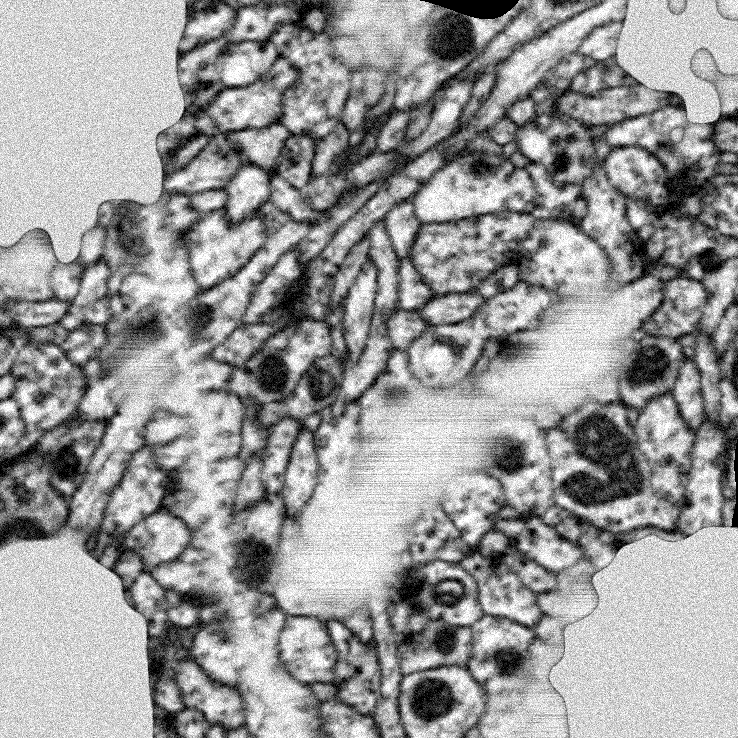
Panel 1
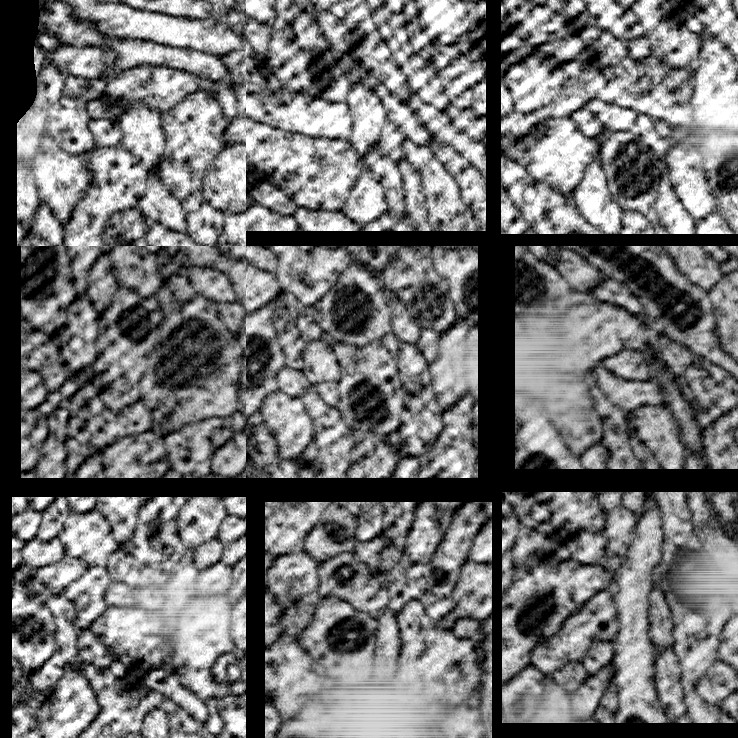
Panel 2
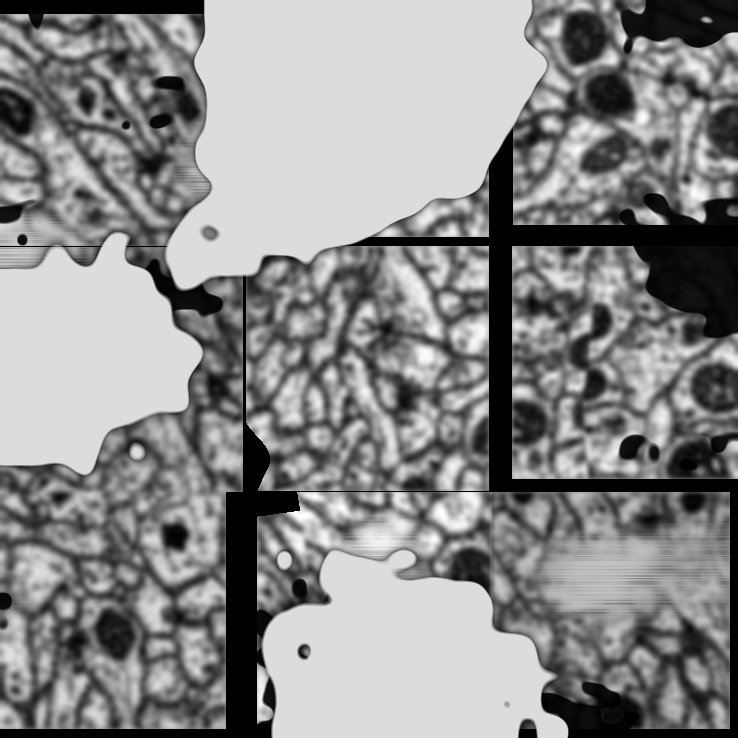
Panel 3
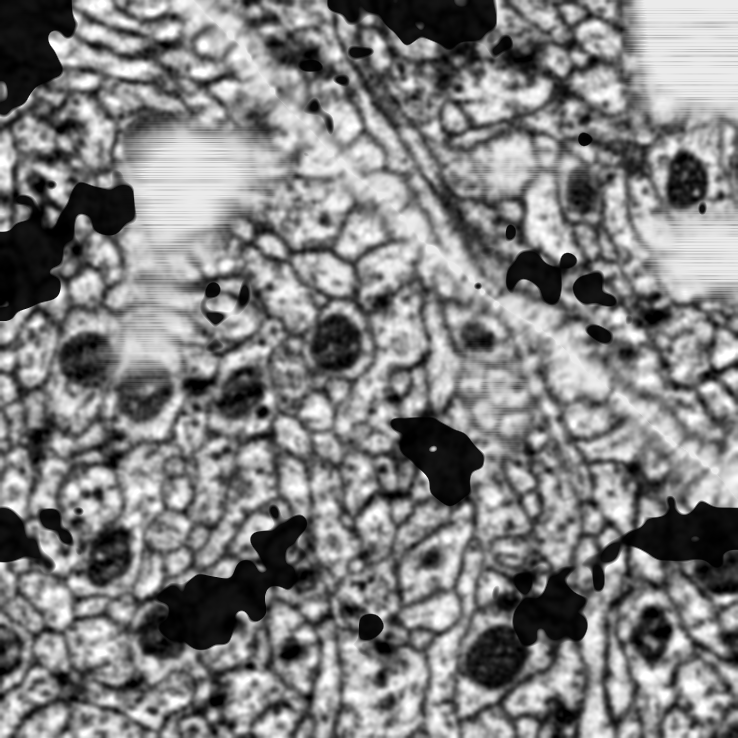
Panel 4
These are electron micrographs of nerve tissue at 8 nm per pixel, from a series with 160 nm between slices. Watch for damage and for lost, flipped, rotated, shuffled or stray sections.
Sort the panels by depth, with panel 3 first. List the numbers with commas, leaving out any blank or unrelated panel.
3, 1, 2, 4

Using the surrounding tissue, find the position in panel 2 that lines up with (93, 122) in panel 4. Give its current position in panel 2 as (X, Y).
(131, 100)

